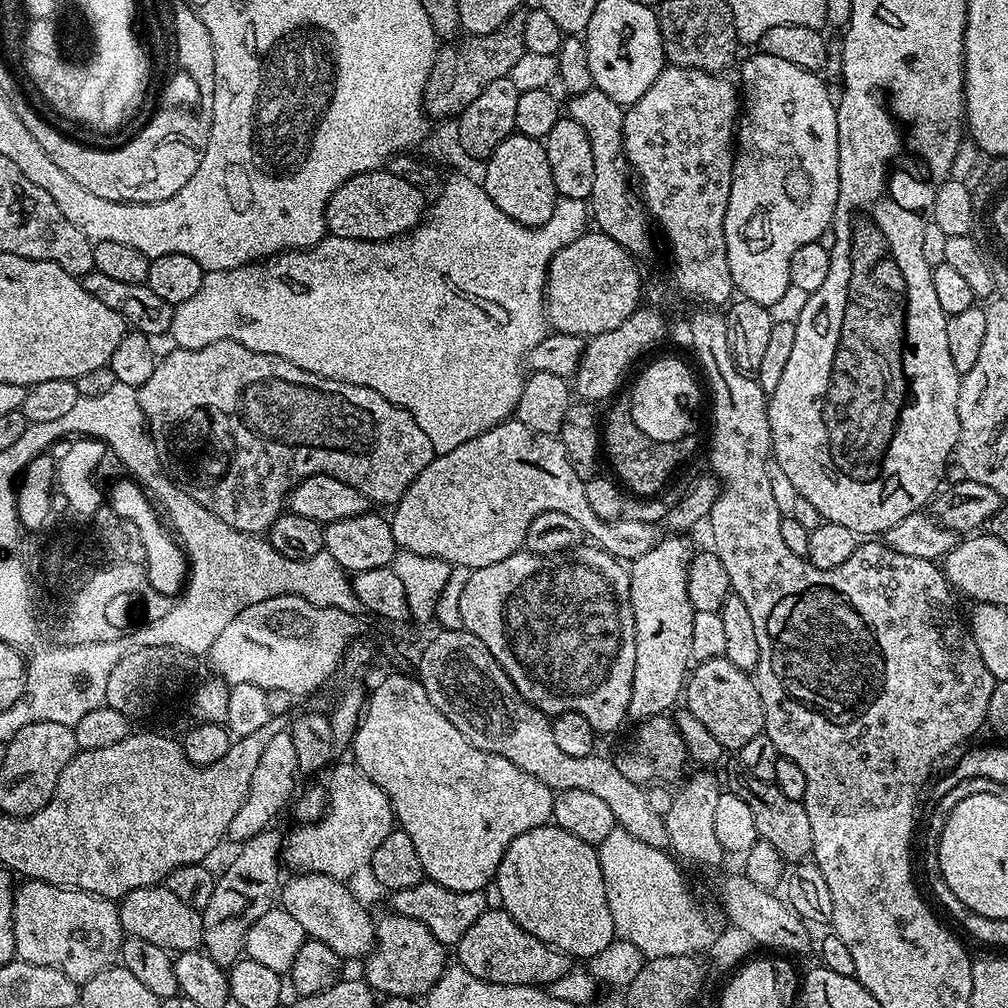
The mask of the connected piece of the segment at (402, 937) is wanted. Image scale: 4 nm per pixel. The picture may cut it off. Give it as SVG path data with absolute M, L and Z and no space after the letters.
M391 910L385 912L385 916L375 917L376 942L372 951L363 957L362 979L372 988L373 993L384 998L427 997L429 990L440 981L440 975L444 973L446 945L438 942L438 938L434 938L434 934L430 934L430 930L422 926L422 922L399 916Z

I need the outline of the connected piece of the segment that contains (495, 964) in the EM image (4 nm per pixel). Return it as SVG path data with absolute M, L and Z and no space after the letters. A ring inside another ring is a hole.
M489 906L482 918L478 918L478 922L474 922L474 926L470 926L466 934L462 934L460 941L454 945L454 952L460 959L457 960L459 967L474 974L474 978L510 986L547 986L562 978L562 974L566 974L574 966L568 953L522 930L522 926L518 926L511 914L500 906Z

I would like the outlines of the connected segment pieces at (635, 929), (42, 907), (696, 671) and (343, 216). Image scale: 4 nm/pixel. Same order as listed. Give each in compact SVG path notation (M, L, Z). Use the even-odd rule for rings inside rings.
M617 826L606 834L598 851L606 902L619 939L634 942L634 946L638 946L638 950L648 958L696 956L712 944L714 931L708 925L703 910L696 905L680 873L681 865L665 849L648 846L625 828Z
M25 879L15 889L12 929L16 956L34 966L62 970L66 978L82 986L94 974L109 967L120 955L120 910L103 896L91 896L79 888L59 888L41 880Z
M723 656L696 664L691 669L682 700L689 712L710 730L722 748L729 753L739 753L740 748L750 742L750 738L763 733L764 711L755 679Z
M385 170L363 172L351 176L345 184L338 186L330 198L324 211L324 223L327 231L338 238L354 238L355 240L393 240L395 236L403 236L411 232L420 223L426 212L425 194L419 187L411 185L402 177L395 177Z

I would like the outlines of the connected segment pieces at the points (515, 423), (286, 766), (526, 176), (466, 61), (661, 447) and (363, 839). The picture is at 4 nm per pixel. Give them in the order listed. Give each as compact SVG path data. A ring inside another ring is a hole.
M515 418L479 432L474 438L462 442L462 446L454 446L454 450L433 455L430 466L426 466L422 474L414 478L406 494L402 494L395 504L393 512L396 513L391 513L390 523L397 549L430 556L434 560L444 561L445 565L469 570L494 566L494 562L502 562L502 558L510 558L521 551L526 530L530 530L530 522L534 522L538 514L547 512L567 514L574 518L574 522L582 526L585 537L595 547L604 549L621 562L642 558L642 554L654 550L654 546L662 539L661 529L656 529L648 520L598 518L598 514L590 510L590 502L586 502L584 481L574 474L574 466L570 466L564 443L555 435L547 436L530 430Z
M284 731L275 735L262 753L262 759L258 761L258 767L254 769L254 778L250 778L250 790L246 794L246 802L234 814L230 821L227 839L229 841L243 842L254 838L260 832L267 832L273 827L276 815L289 807L294 793L297 791L296 776L301 775L298 766L298 758L294 754L294 738L291 731Z
M519 134L510 135L498 142L484 166L482 183L486 194L490 194L490 202L494 202L506 218L514 218L514 222L527 228L537 228L547 222L550 214L554 214L558 199L554 174L550 174L550 158L546 158L541 141Z
M523 11L513 12L512 17L498 30L481 36L465 35L436 53L436 61L430 70L430 78L424 87L424 110L429 117L452 116L460 113L490 86L490 82L498 82L498 78L508 76L514 70L518 58L526 51L524 35L526 34L526 15Z
M631 399L619 400L611 405L613 408L609 410L608 417L605 415L602 420L603 455L607 463L608 460L612 463L612 468L616 471L615 479L629 493L632 491L640 496L652 496L675 474L676 467L695 450L697 437L691 435L674 442L654 442L654 438L646 438L646 434L634 426Z
M337 763L327 773L326 807L322 819L293 827L293 832L286 836L282 860L297 873L321 872L336 880L347 881L348 876L354 875L363 864L364 867L371 865L374 850L378 850L386 834L394 831L396 815L392 812L390 798L377 784L370 782L355 763L347 763Z

